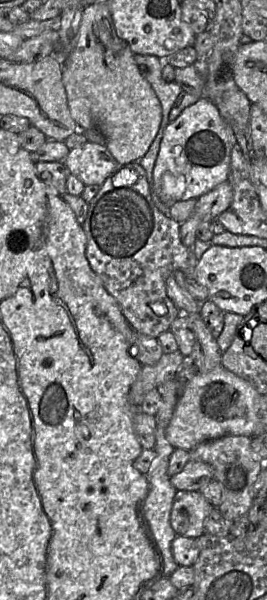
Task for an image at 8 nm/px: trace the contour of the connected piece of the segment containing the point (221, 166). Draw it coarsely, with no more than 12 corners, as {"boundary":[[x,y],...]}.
{"boundary":[[200,98],[166,127],[152,190],[168,206],[228,181],[227,121]]}

